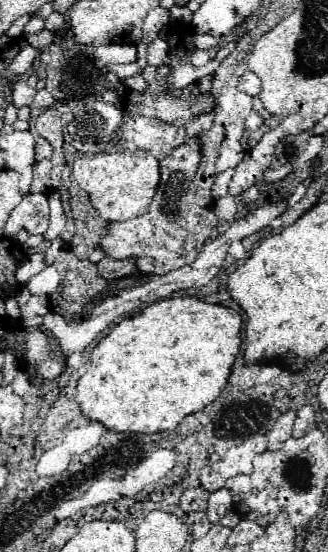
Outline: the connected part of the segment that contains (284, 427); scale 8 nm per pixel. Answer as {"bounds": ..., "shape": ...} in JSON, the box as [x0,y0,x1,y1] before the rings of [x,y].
{"bounds":[266,412,296,450],"shape":[[[284,412],[278,416],[278,420],[274,422],[274,426],[270,428],[270,432],[266,434],[268,438],[268,448],[270,450],[280,450],[282,444],[292,436],[292,426],[296,420],[296,412]]]}

